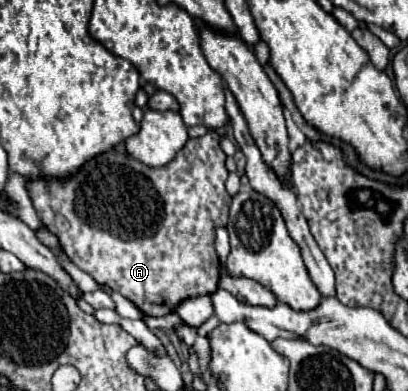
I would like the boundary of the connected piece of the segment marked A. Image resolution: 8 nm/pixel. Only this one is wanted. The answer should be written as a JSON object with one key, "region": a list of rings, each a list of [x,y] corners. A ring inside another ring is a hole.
{"region":[[[208,131],[204,137],[198,139],[190,139],[186,143],[186,147],[174,157],[174,161],[170,161],[166,167],[146,167],[144,163],[132,159],[124,149],[112,149],[108,153],[102,153],[94,159],[90,159],[82,171],[78,171],[72,179],[68,181],[56,181],[56,179],[36,179],[36,181],[28,181],[28,193],[34,201],[34,209],[38,213],[38,217],[44,221],[44,225],[58,235],[64,253],[70,257],[70,261],[80,267],[82,271],[86,271],[92,279],[96,279],[102,285],[108,285],[110,289],[122,293],[126,299],[130,299],[142,313],[146,315],[154,315],[154,317],[162,317],[168,315],[172,311],[176,311],[176,307],[190,297],[198,297],[198,295],[212,295],[218,289],[218,281],[220,281],[220,261],[218,255],[214,251],[214,241],[216,241],[216,233],[214,229],[218,225],[226,225],[228,223],[228,207],[230,207],[230,195],[224,187],[224,181],[228,177],[228,169],[224,165],[226,155],[222,153],[220,145],[218,145],[218,133],[216,131]]]}

